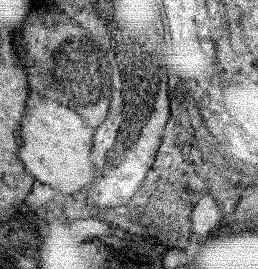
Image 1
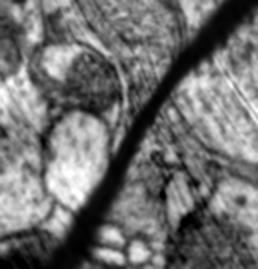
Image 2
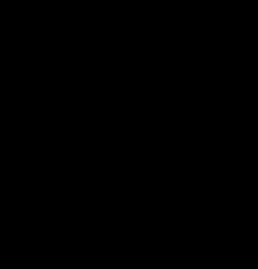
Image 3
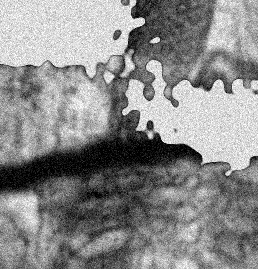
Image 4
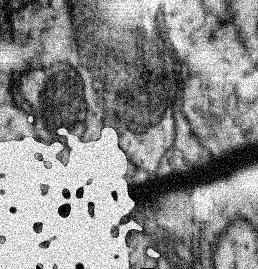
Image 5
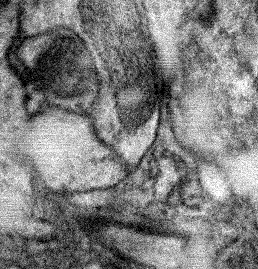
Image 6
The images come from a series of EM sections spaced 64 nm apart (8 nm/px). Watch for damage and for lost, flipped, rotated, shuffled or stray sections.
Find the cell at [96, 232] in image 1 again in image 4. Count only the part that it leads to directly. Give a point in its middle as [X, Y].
[175, 195]

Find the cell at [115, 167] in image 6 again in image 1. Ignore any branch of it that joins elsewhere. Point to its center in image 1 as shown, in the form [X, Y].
[55, 148]

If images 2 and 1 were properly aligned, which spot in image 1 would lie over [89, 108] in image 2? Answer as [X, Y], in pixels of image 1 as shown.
[67, 105]

